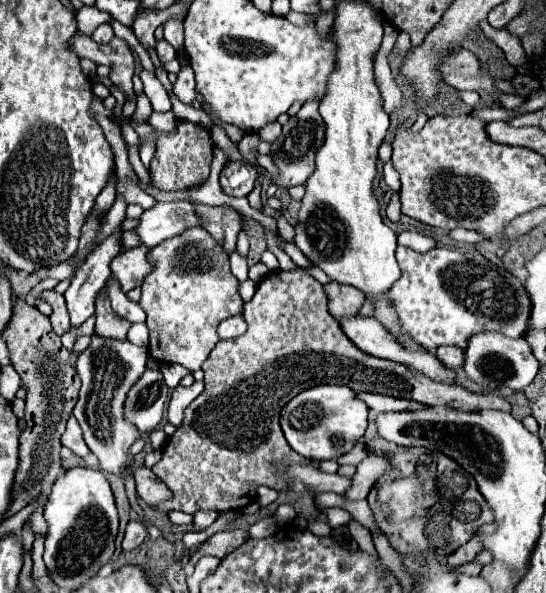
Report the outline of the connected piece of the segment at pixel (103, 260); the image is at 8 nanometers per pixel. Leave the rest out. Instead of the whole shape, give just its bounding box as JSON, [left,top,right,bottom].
[64,230,122,324]

